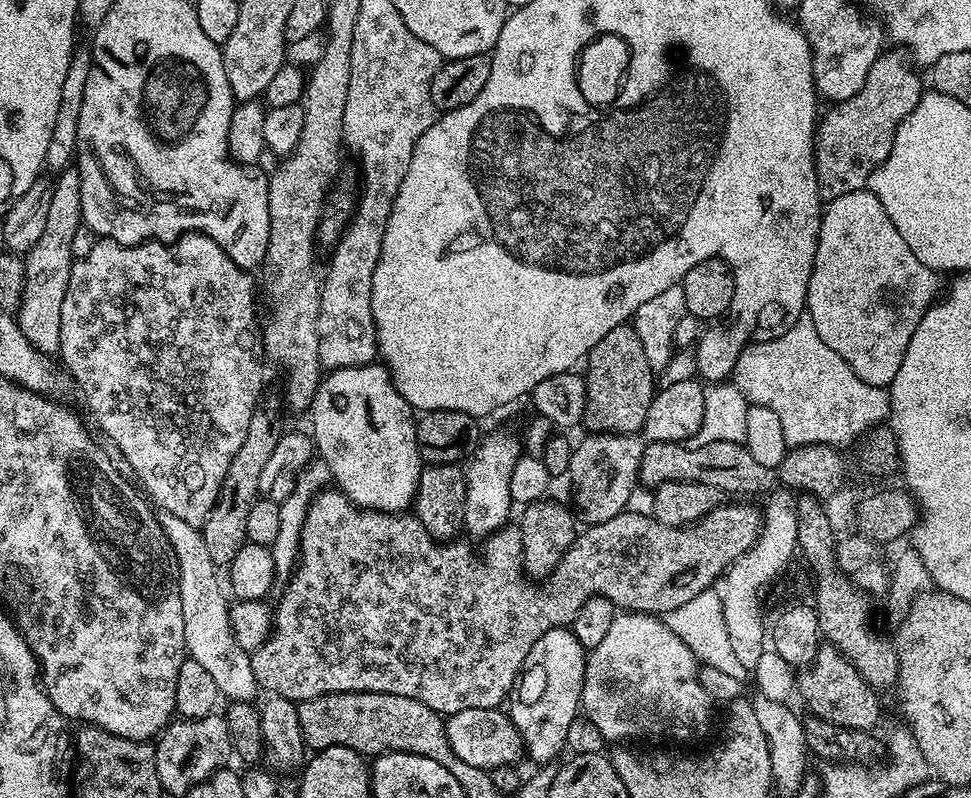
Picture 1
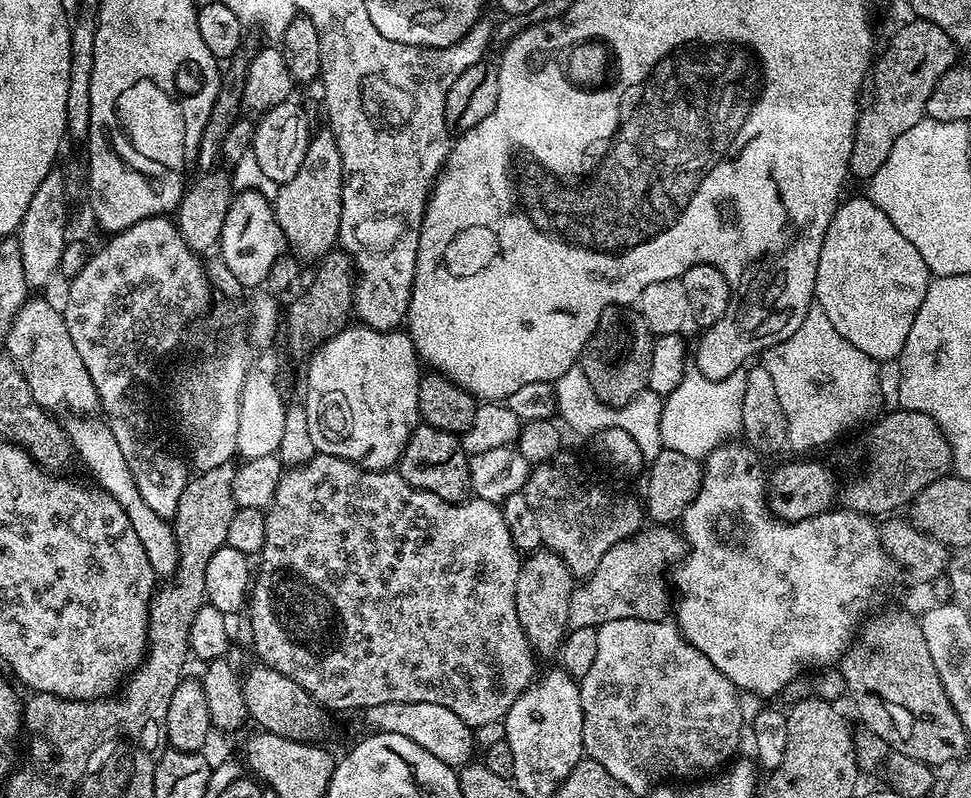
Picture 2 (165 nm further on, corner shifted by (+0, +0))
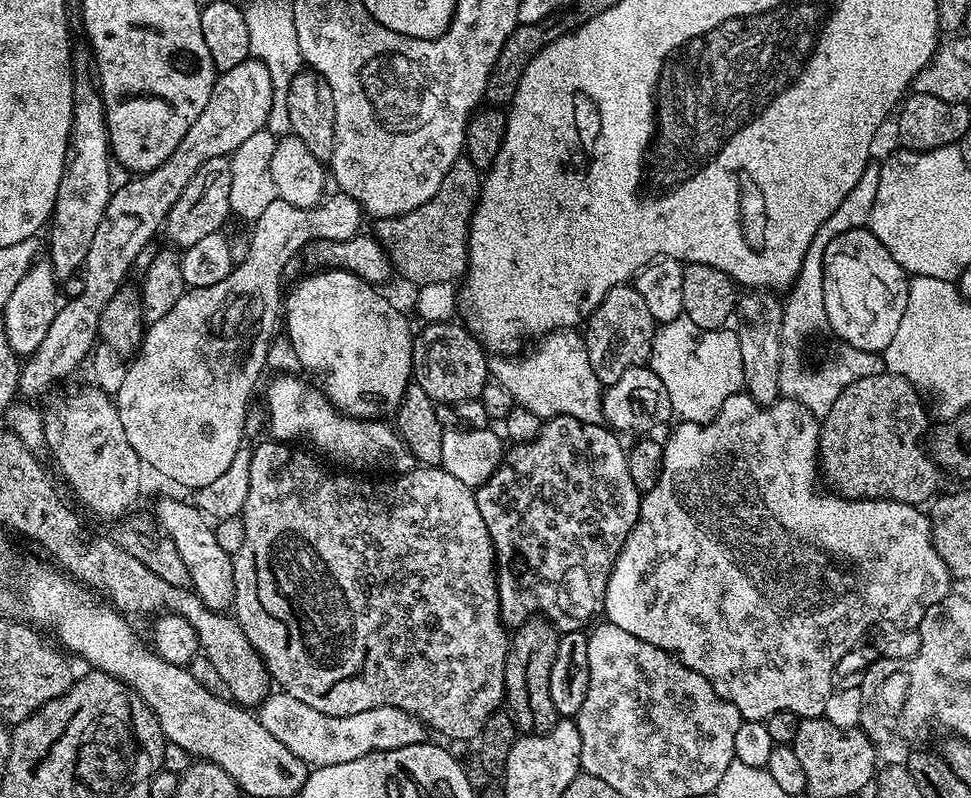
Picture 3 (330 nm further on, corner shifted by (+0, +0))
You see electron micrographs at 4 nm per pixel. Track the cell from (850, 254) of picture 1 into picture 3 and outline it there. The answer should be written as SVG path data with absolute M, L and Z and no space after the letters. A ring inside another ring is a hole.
M867 227L838 234L824 255L822 290L826 290L827 327L849 348L883 354L902 323L909 279L894 254Z

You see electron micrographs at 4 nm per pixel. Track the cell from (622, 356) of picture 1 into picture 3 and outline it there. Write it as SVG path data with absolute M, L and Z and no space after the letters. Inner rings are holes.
M631 283L614 286L614 290L606 294L604 301L588 317L582 332L590 365L602 385L618 382L626 370L645 367L651 361L652 339L656 337L657 327L642 294L638 294Z

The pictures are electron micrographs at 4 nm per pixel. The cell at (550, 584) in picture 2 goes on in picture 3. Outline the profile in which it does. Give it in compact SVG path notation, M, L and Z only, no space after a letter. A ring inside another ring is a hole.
M533 618L521 624L511 633L506 654L506 682L504 683L504 704L512 721L516 724L516 731L520 734L544 732L552 728L557 722L554 702L550 702L550 670L554 666L554 654L558 654L558 642L561 633L557 632L553 624L543 618Z

